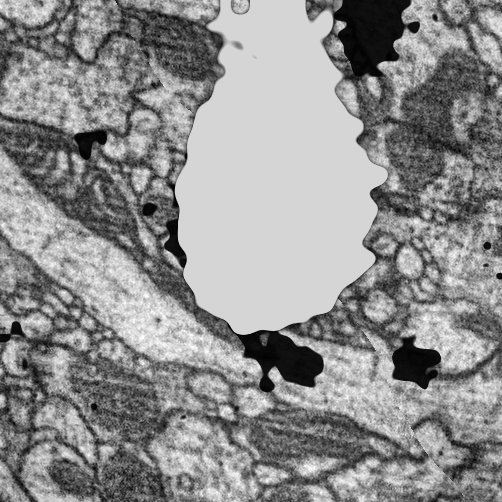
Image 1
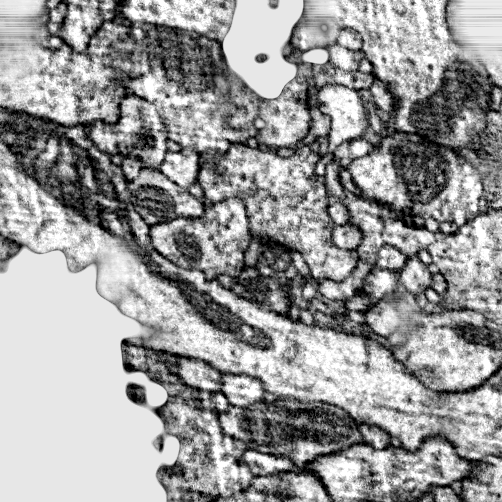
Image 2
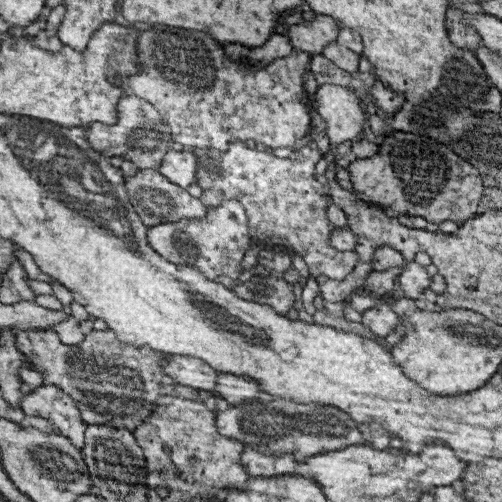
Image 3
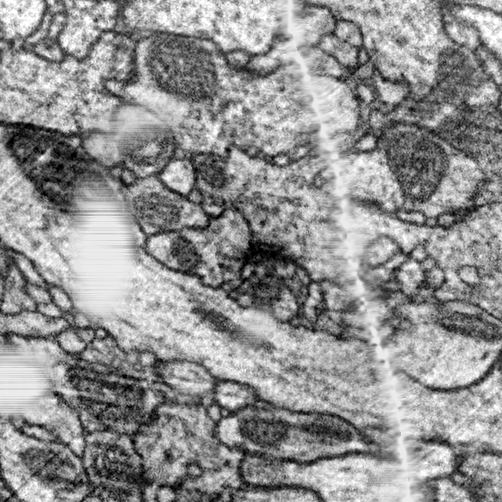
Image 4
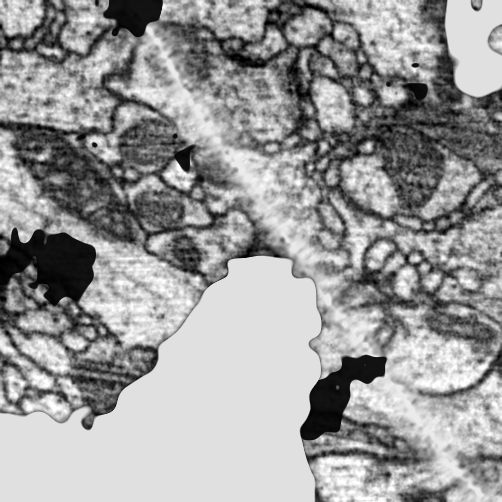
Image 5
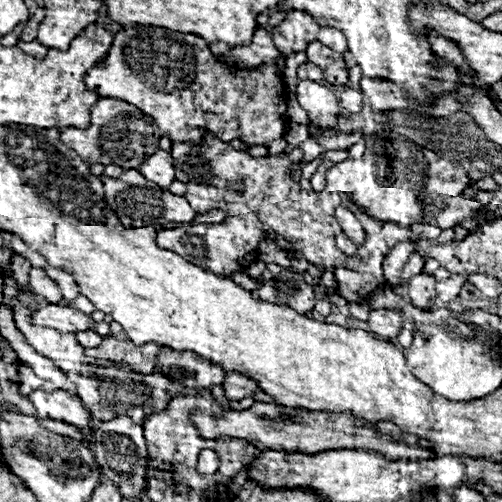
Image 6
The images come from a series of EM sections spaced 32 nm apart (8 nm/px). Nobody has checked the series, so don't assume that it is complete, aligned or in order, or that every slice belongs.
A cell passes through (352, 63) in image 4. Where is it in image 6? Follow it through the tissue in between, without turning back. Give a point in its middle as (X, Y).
(335, 70)

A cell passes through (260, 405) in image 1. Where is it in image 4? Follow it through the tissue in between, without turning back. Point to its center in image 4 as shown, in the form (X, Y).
(228, 396)

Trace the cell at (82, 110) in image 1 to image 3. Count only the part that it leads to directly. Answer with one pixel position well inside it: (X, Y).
(71, 89)

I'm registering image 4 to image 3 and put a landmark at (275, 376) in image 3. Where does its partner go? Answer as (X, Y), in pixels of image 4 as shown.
(276, 384)

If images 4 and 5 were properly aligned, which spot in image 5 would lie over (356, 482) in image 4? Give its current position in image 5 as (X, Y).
(358, 479)

